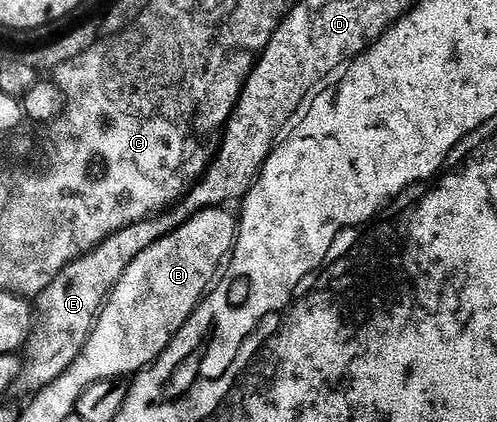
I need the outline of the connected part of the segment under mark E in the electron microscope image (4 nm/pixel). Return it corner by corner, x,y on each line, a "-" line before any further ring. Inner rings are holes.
163,213
158,217
143,219
113,233
105,241
101,241
101,245
94,247
88,255
65,265
65,269
61,269
55,281
37,296
38,303
40,302
42,309
47,312
40,319
38,316
34,320
31,336
27,338
27,359
25,355
25,362
17,380
18,390
38,393
43,387
57,381
57,377
61,377
61,373
65,373
69,365
77,361
84,345
89,341
95,323
99,320
107,298
111,296
117,281
121,281
127,266
134,261
137,253
141,253
179,226
180,216
171,214
175,213

